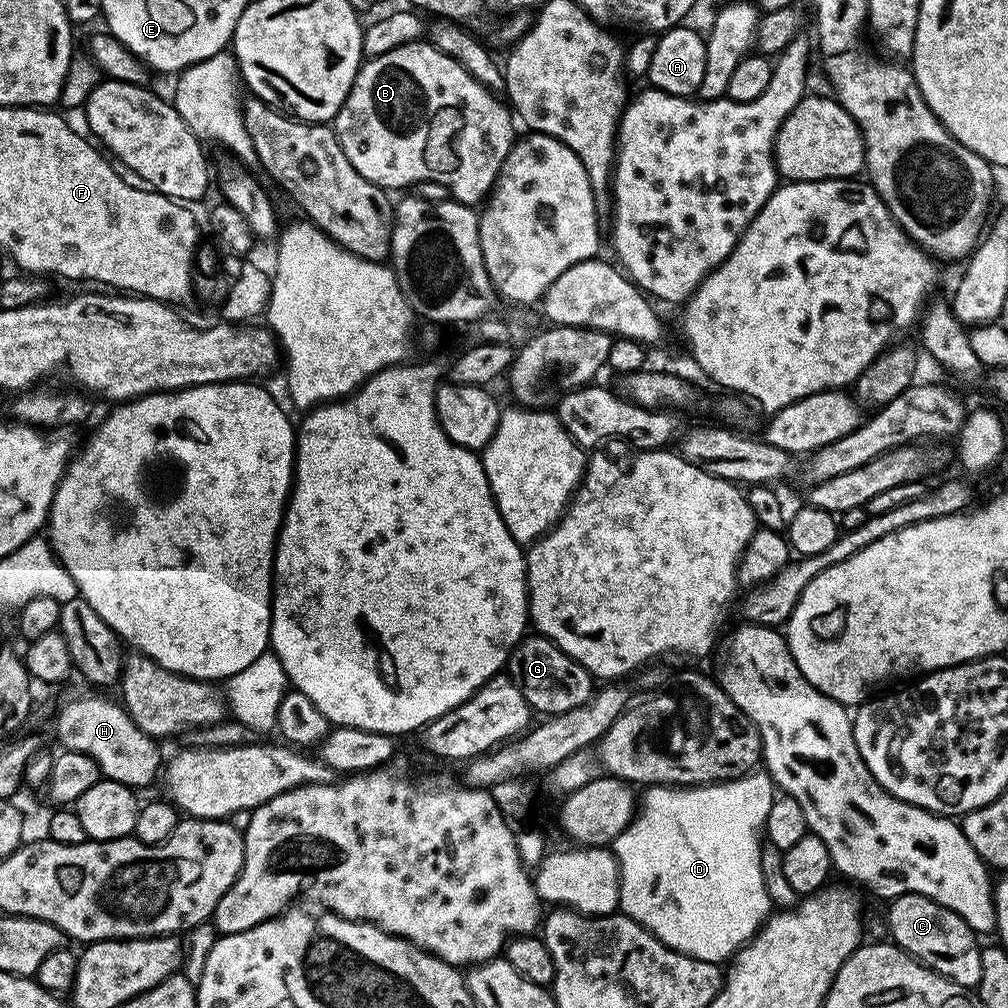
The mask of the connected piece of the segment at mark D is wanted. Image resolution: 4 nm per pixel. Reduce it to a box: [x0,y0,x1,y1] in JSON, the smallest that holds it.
[610,770,774,964]

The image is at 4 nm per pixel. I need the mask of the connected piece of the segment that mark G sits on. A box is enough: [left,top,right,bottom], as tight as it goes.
[506,634,594,717]

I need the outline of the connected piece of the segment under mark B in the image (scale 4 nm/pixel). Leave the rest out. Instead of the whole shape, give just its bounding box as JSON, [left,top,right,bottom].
[334,39,518,206]

